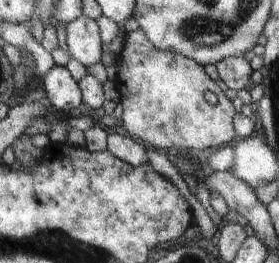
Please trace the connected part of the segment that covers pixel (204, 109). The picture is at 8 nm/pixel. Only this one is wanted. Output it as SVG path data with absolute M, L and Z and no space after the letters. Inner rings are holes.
M143 30L129 32L124 39L121 55L114 59L117 66L117 81L114 81L120 95L122 105L121 124L126 131L147 147L163 151L168 149L175 153L175 149L207 149L214 145L233 145L237 137L234 128L234 116L237 115L233 102L213 80L205 74L204 67L192 59L183 57L175 52L159 50L143 33ZM205 91L213 91L218 97L218 104L209 105L203 98Z

